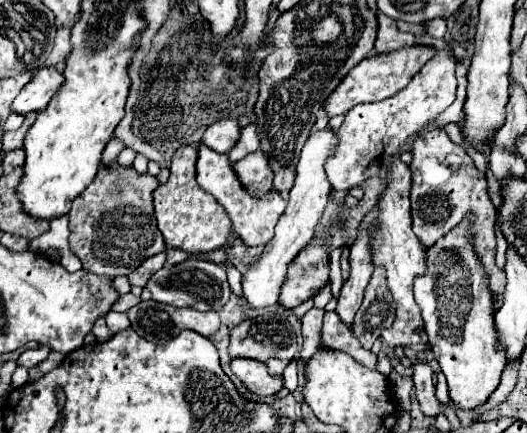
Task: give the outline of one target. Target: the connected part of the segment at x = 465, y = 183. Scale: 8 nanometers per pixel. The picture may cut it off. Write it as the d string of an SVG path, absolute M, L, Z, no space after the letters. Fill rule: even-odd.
M443 129L423 133L413 143L413 189L411 189L411 217L413 231L423 247L431 247L451 227L455 227L467 213L473 215L471 233L475 235L475 251L489 275L489 287L495 293L495 309L501 307L501 291L505 287L505 273L495 265L495 207L487 195L485 173L481 173L467 151L453 143Z

